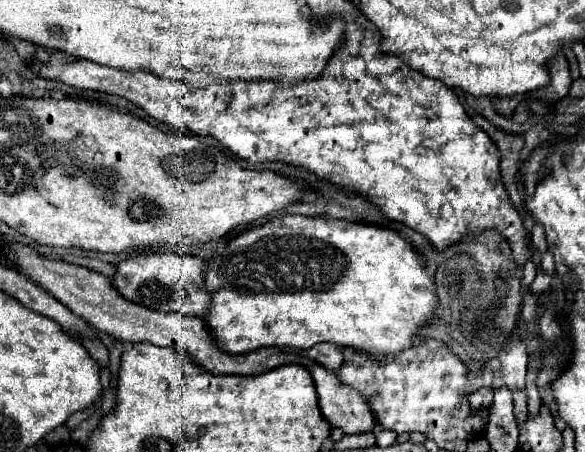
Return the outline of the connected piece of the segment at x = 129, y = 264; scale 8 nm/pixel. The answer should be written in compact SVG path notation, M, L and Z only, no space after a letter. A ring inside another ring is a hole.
M150 253L126 259L118 265L118 275L114 279L114 287L120 289L128 301L140 303L148 309L164 311L164 313L184 313L206 317L208 309L212 307L208 289L204 287L204 273L208 261L202 257L192 255L178 255L178 253Z

